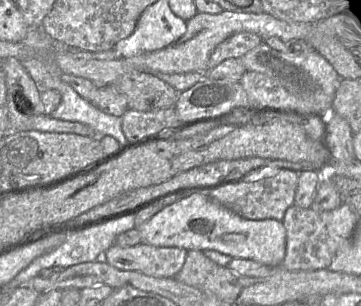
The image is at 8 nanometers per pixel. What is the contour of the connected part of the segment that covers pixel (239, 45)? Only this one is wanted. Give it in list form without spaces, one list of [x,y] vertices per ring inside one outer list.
[[[239,32],[218,44],[210,54],[207,69],[204,74],[230,58],[241,58],[250,50],[256,48],[262,38],[250,32]]]

